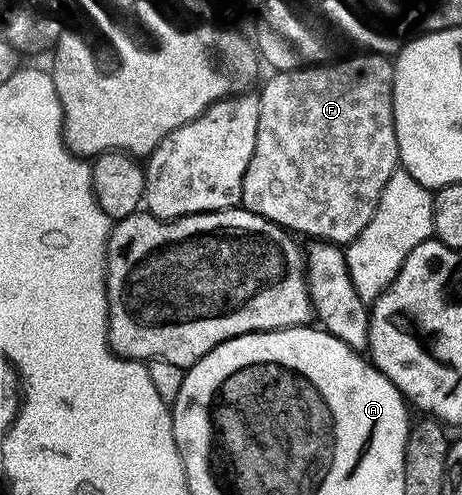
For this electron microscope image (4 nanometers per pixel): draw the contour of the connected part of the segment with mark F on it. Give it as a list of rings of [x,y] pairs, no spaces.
[[[363,51],[361,54],[350,54],[347,60],[343,58],[335,59],[333,62],[323,62],[313,66],[304,68],[294,68],[291,72],[273,73],[274,77],[263,83],[260,88],[260,127],[256,130],[256,150],[252,150],[252,162],[248,162],[248,174],[244,174],[244,190],[242,191],[241,207],[246,208],[250,212],[254,212],[257,216],[263,216],[266,220],[271,220],[274,224],[279,224],[280,227],[286,229],[291,234],[297,234],[299,237],[311,236],[309,239],[314,242],[325,242],[327,244],[336,244],[345,246],[352,243],[364,230],[364,226],[368,226],[368,222],[372,218],[372,214],[376,210],[376,206],[380,202],[380,194],[384,190],[384,186],[388,182],[388,178],[392,178],[394,172],[399,171],[400,161],[398,159],[398,143],[396,142],[396,126],[394,125],[394,62],[389,55],[381,52]]]

